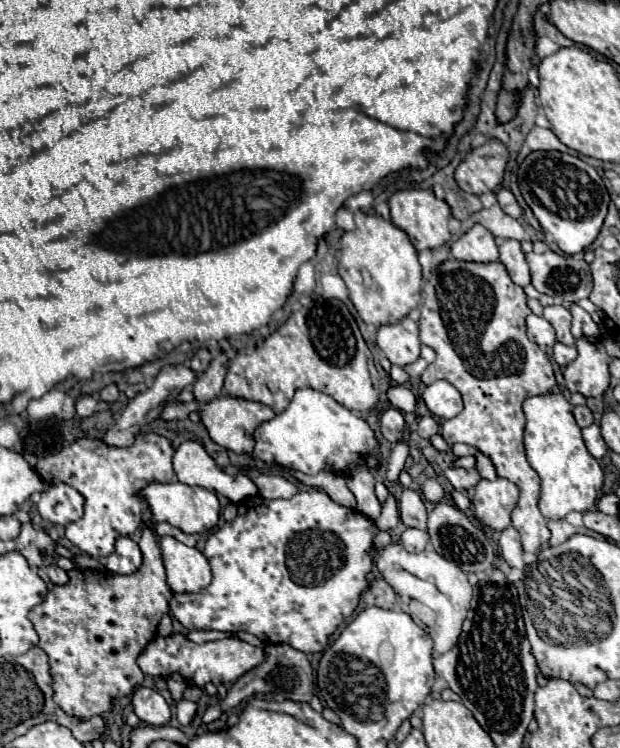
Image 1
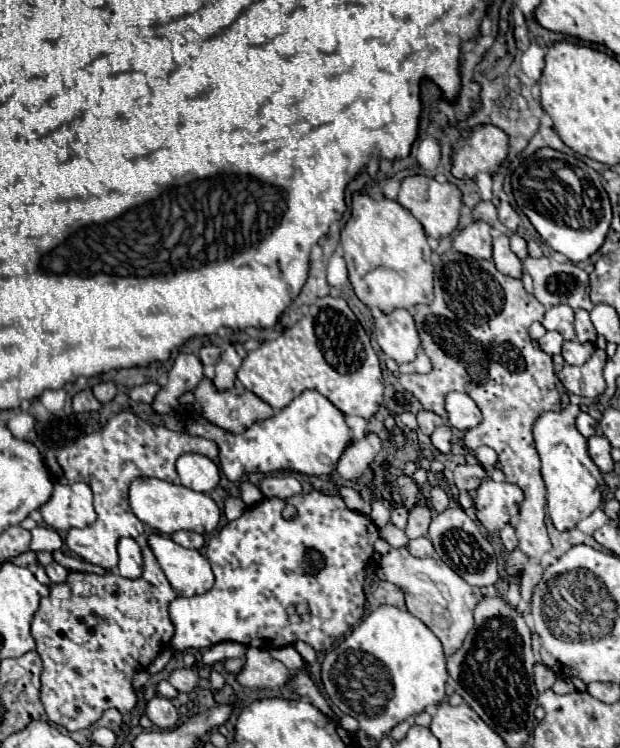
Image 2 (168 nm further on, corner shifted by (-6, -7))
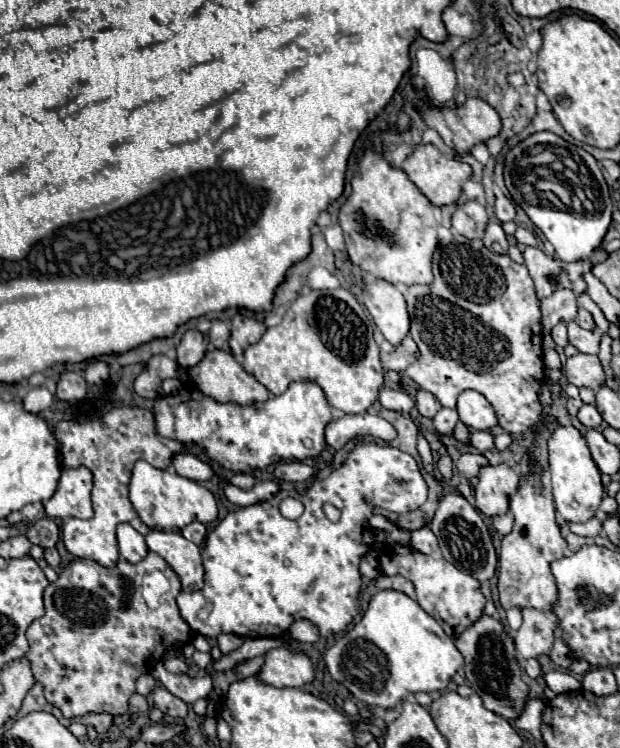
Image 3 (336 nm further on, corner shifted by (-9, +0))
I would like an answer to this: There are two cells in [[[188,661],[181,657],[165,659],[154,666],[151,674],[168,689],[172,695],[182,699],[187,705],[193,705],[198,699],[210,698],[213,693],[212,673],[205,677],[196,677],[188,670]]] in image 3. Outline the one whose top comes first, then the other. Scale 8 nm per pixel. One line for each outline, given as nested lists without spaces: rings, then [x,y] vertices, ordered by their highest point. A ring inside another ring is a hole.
[[[171,657],[169,659],[165,659],[162,661],[164,664],[164,668],[169,673],[175,674],[190,674],[191,670],[188,670],[188,665],[191,667],[188,661],[184,661],[181,657]]]
[[[161,661],[154,666],[151,674],[159,684],[162,684],[172,695],[182,699],[187,705],[193,705],[192,703],[198,699],[210,698],[213,693],[212,673],[200,678],[194,674],[169,673]]]

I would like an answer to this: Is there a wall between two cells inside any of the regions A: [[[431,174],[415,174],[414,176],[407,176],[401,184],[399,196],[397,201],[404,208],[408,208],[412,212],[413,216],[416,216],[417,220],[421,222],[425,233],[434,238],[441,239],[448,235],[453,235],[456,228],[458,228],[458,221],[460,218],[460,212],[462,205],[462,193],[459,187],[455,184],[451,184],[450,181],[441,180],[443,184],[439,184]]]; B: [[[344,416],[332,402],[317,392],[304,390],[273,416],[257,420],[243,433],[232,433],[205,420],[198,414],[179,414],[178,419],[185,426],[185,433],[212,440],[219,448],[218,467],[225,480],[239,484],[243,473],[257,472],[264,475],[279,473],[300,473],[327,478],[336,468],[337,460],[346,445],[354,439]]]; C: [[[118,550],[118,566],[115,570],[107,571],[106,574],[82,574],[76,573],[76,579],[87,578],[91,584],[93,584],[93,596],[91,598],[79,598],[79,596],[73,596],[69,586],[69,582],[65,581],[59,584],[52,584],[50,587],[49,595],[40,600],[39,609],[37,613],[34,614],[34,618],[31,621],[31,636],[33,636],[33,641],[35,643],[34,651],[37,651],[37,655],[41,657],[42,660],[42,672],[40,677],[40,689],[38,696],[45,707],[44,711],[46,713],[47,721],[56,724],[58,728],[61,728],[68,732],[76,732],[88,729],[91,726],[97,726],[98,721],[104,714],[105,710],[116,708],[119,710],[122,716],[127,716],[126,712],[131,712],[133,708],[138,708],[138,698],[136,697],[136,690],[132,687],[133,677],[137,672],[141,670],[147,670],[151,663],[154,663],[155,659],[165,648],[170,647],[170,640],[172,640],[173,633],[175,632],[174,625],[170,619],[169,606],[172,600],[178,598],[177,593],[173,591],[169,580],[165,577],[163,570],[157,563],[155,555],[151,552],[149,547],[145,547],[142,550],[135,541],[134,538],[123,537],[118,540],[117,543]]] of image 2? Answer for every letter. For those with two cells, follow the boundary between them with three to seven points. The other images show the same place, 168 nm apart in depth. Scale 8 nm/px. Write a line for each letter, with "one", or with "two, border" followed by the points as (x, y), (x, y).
A: one
B: one
C: two, border (143, 550), (143, 567), (137, 577), (125, 577), (115, 570)

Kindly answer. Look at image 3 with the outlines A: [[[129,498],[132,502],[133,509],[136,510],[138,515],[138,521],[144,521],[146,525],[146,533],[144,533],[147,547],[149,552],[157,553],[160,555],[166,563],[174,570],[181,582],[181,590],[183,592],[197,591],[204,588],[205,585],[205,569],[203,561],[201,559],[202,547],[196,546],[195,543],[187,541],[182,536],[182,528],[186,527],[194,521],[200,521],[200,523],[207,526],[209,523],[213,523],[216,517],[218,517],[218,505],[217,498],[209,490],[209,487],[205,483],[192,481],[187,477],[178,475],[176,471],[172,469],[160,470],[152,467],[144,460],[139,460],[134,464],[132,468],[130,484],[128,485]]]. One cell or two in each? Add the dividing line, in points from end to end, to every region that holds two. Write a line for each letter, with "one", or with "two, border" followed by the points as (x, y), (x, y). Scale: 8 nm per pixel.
A: two, border (148, 530), (168, 529), (180, 532)

